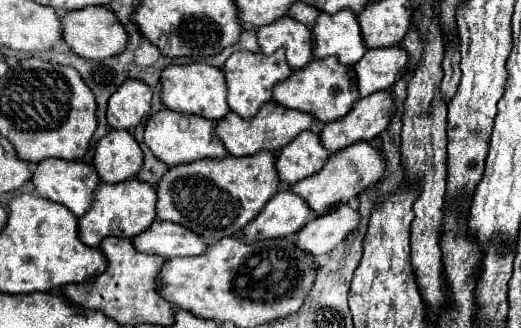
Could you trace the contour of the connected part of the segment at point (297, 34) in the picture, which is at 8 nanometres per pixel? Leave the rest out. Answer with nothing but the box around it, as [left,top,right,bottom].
[257,18,313,70]

